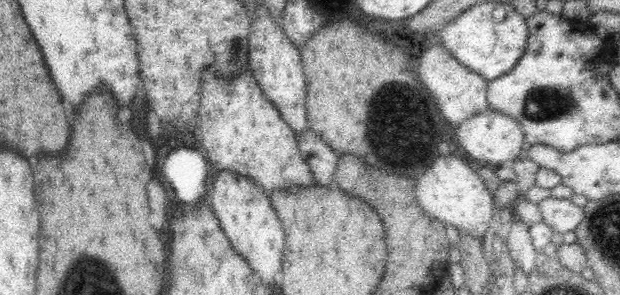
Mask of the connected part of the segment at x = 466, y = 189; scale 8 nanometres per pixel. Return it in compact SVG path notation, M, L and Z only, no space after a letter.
M438 157L434 165L417 180L415 186L417 204L442 225L450 225L460 233L482 242L494 215L491 193L480 180L480 176L456 157Z

